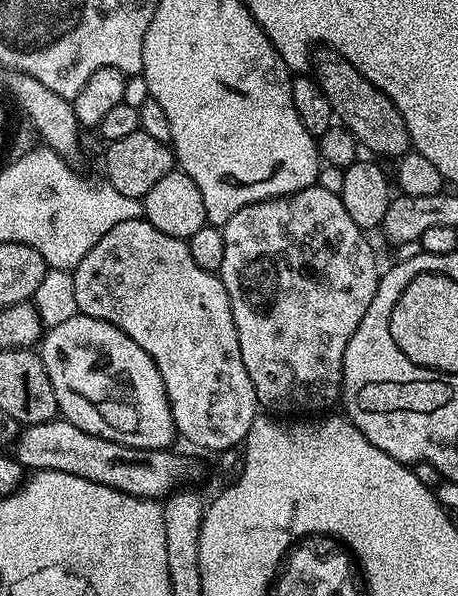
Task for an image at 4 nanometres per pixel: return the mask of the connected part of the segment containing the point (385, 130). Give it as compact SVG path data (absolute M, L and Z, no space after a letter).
M322 46L313 53L312 68L313 64L313 71L328 98L330 109L340 121L341 127L350 131L365 151L367 148L368 151L375 152L370 153L375 157L394 156L393 158L401 158L411 151L410 135L400 110L396 110L388 94L384 94L372 82L365 80L360 70L352 66L352 62L348 62L333 48Z

